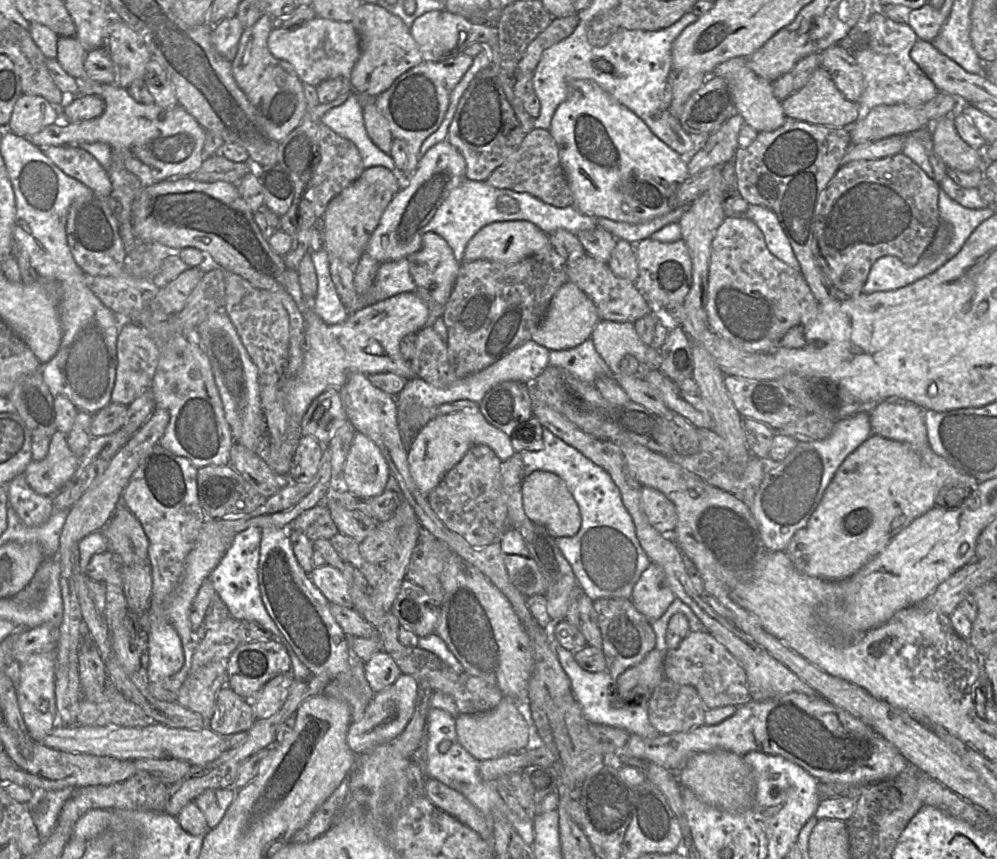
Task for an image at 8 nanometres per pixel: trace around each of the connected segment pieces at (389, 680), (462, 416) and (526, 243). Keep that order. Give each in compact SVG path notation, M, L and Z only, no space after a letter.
M383 650L375 652L371 659L364 663L364 671L375 693L391 686L402 674L393 658Z
M480 410L448 413L431 419L416 434L408 451L411 476L420 492L428 497L446 473L464 457L472 446L478 444L489 446L502 462L515 453L511 438L489 424Z
M529 221L493 222L479 230L468 242L464 252L463 263L475 260L515 263L524 258L548 251L551 248L553 247L549 239L549 234Z

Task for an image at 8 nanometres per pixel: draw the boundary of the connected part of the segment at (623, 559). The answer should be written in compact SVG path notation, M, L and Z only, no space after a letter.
M545 427L542 438L542 450L519 452L522 455L524 475L527 477L534 471L558 475L565 481L579 507L581 526L577 534L554 538L570 564L577 583L592 601L600 598L630 599L635 584L652 562L640 545L619 488L602 467Z

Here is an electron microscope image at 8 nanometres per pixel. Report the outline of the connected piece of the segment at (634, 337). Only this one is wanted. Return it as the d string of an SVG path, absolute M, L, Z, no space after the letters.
M601 320L590 338L612 375L620 373L620 362L627 354L634 356L642 366L660 370L659 349L641 341L634 323Z

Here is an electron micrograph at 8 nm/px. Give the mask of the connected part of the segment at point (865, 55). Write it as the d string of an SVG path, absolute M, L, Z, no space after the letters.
M882 11L872 12L869 42L853 53L864 77L865 88L858 101L863 111L881 105L920 105L937 96L939 90L933 81L910 56L917 40L917 35L907 23L891 20Z

